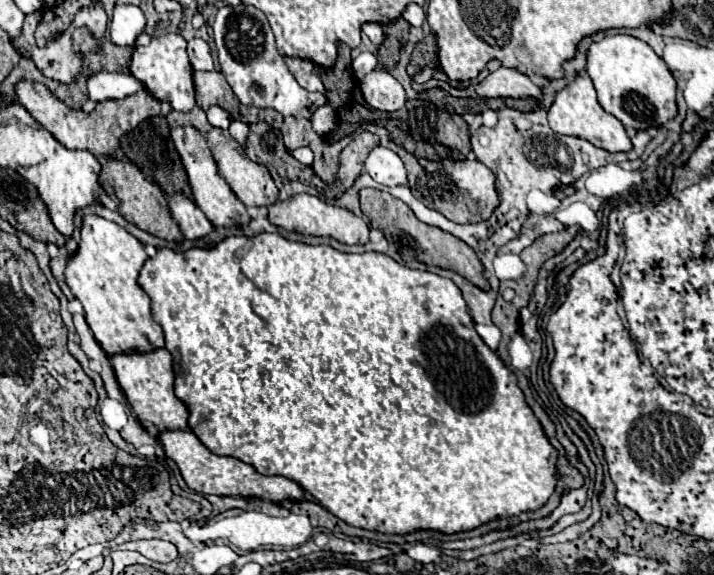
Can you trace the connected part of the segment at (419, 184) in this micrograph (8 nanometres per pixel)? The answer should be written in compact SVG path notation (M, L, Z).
M368 122L361 124L355 132L373 131L381 137L381 145L395 151L401 161L407 167L409 173L409 183L411 183L411 193L429 209L439 211L441 215L445 215L449 221L453 223L479 223L489 219L489 215L497 209L499 205L499 195L497 195L497 187L495 187L495 175L479 161L427 161L427 159L417 159L415 155L411 155L409 151L405 151L403 147L395 145L391 141L391 135L387 129L379 127L379 125Z

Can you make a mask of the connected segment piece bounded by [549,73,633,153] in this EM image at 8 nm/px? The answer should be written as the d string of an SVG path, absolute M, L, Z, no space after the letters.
M587 73L577 77L577 81L573 81L563 91L557 93L555 103L549 109L549 125L559 135L573 135L573 137L587 139L595 147L601 147L609 153L621 153L621 151L627 153L633 147L631 139L625 133L625 127L621 127L621 123L617 123L617 119L613 119L613 115L601 111L601 105L597 103L597 95L595 95L595 89L593 89L593 83L591 83Z

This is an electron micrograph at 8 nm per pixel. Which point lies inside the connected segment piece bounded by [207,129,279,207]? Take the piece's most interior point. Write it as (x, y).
(251, 182)

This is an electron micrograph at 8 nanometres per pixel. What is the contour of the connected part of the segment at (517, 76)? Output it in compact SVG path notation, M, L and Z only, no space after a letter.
M501 67L495 73L489 73L485 77L485 81L475 85L475 91L479 97L489 99L489 97L513 97L513 99L527 99L527 97L535 97L541 99L543 89L539 85L535 85L527 75L509 69L509 67Z

